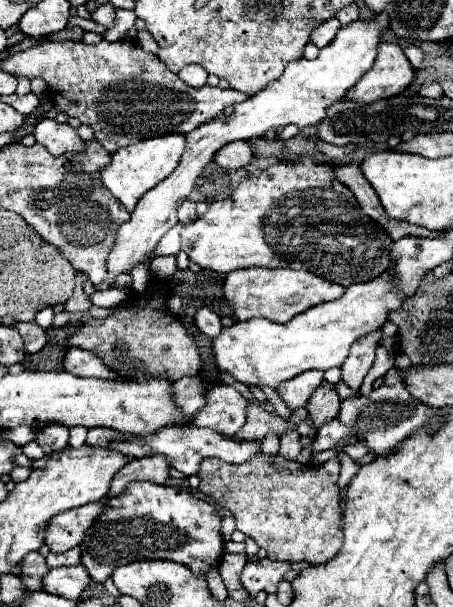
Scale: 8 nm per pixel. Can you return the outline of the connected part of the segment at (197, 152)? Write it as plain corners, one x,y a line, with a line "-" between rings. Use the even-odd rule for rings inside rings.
375,16
373,20
355,20
349,26
341,28
335,36
335,40
325,46
315,60
295,60
289,62
283,76
279,80
273,80
267,88
257,92
257,96
247,98
241,104
235,104
235,110
227,118
215,118
211,122
201,124
193,132
187,134
187,146
185,152
167,180
157,184
153,192
145,192
145,196
137,202
137,208
131,214
131,220
121,224
115,246
109,252
107,258
107,278
95,286
95,290
109,290
113,288
113,282
119,274
127,274
133,266
141,264
157,246
161,236
171,230
179,218
177,208
183,200
191,194
195,180
199,174
207,168
207,164
213,162
215,154
229,142
237,140
253,140
259,136
265,136
267,130
279,130
287,124
295,124
299,128
319,124
325,118
325,110
343,100
345,92
355,86
355,82
373,66
379,46
379,36
383,30
389,28
387,16

